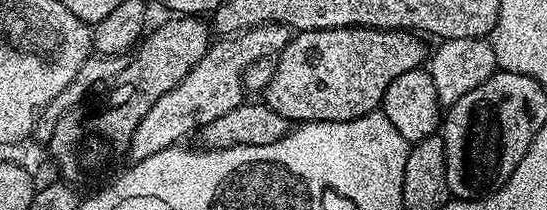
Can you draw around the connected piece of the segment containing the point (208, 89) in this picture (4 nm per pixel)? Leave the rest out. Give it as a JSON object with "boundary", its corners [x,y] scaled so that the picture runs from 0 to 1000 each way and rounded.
{"boundary":[[[484,110],[473,129],[452,129],[448,148],[426,171],[406,176],[386,200],[382,233],[366,271],[366,290],[256,576],[234,686],[234,738],[250,767],[263,748],[278,748],[278,729],[293,729],[300,710],[331,686],[338,643],[353,648],[380,576],[395,576],[395,557],[410,557],[431,500],[446,486],[446,400],[442,343],[461,310],[461,290],[501,281],[516,257],[530,210],[534,152],[516,110]]]}

